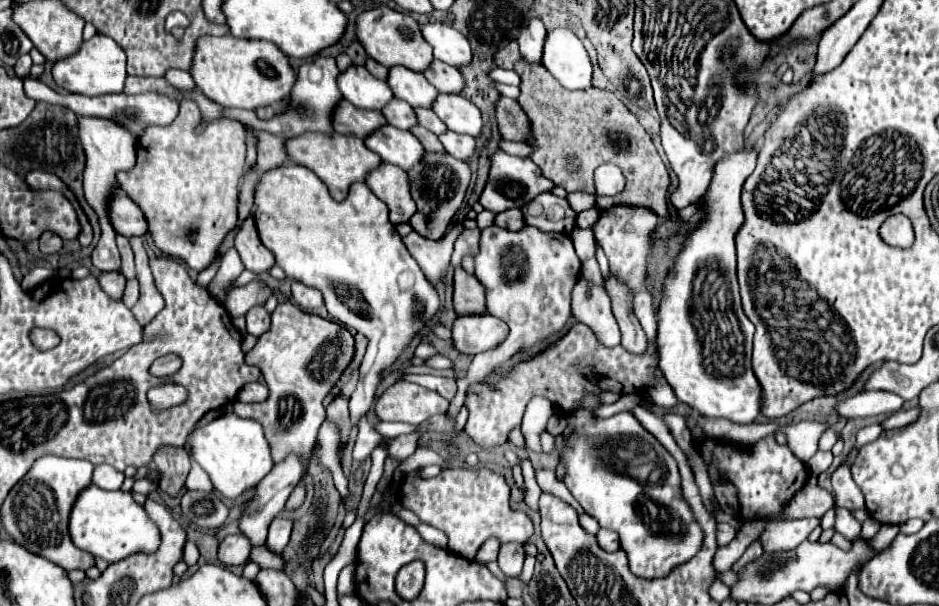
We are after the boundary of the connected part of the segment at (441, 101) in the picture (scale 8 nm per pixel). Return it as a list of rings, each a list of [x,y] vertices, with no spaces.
[[[439,93],[437,99],[433,101],[431,109],[447,125],[447,129],[457,131],[457,133],[467,133],[471,137],[481,135],[481,129],[483,129],[481,113],[463,95]]]

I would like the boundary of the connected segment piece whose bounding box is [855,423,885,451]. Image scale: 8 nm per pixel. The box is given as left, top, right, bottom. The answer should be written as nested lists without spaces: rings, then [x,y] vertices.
[[[871,423],[867,427],[863,427],[859,433],[857,433],[857,441],[855,441],[855,449],[859,451],[863,445],[867,443],[873,443],[875,439],[879,439],[879,435],[883,435],[883,425],[881,423]]]

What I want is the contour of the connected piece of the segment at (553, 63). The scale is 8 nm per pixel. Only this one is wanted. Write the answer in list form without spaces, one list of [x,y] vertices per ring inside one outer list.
[[[549,29],[541,63],[565,89],[591,87],[593,67],[589,55],[571,29]]]

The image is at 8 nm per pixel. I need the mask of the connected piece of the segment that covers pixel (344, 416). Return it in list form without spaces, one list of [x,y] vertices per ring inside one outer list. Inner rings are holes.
[[[337,395],[331,405],[327,407],[327,421],[333,423],[339,429],[339,439],[341,439],[341,459],[343,459],[343,449],[349,441],[351,433],[351,421],[349,421],[349,399],[343,395]]]

